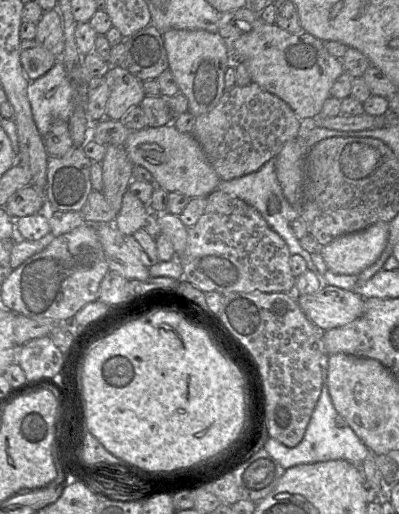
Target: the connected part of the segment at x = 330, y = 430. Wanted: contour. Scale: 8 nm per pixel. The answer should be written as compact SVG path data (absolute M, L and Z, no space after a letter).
M323 348L321 395L312 413L302 441L296 447L287 447L278 440L269 437L264 445L265 450L272 457L277 459L285 469L299 464L338 459L346 460L356 466L360 466L369 452L371 452L349 426L343 428L338 428L336 426L335 418L338 415L338 412L333 405L328 388L328 357L329 355L324 352Z

